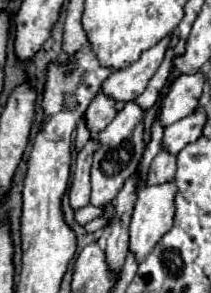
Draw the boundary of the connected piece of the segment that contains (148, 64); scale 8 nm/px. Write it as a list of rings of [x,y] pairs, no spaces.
[[[166,36],[164,40],[160,40],[156,46],[152,46],[150,50],[142,52],[140,60],[134,62],[132,66],[124,68],[124,70],[114,70],[102,84],[102,94],[116,100],[116,102],[130,102],[136,96],[140,96],[146,90],[148,80],[154,76],[154,72],[158,70],[164,52],[168,48],[168,40],[170,36]]]

